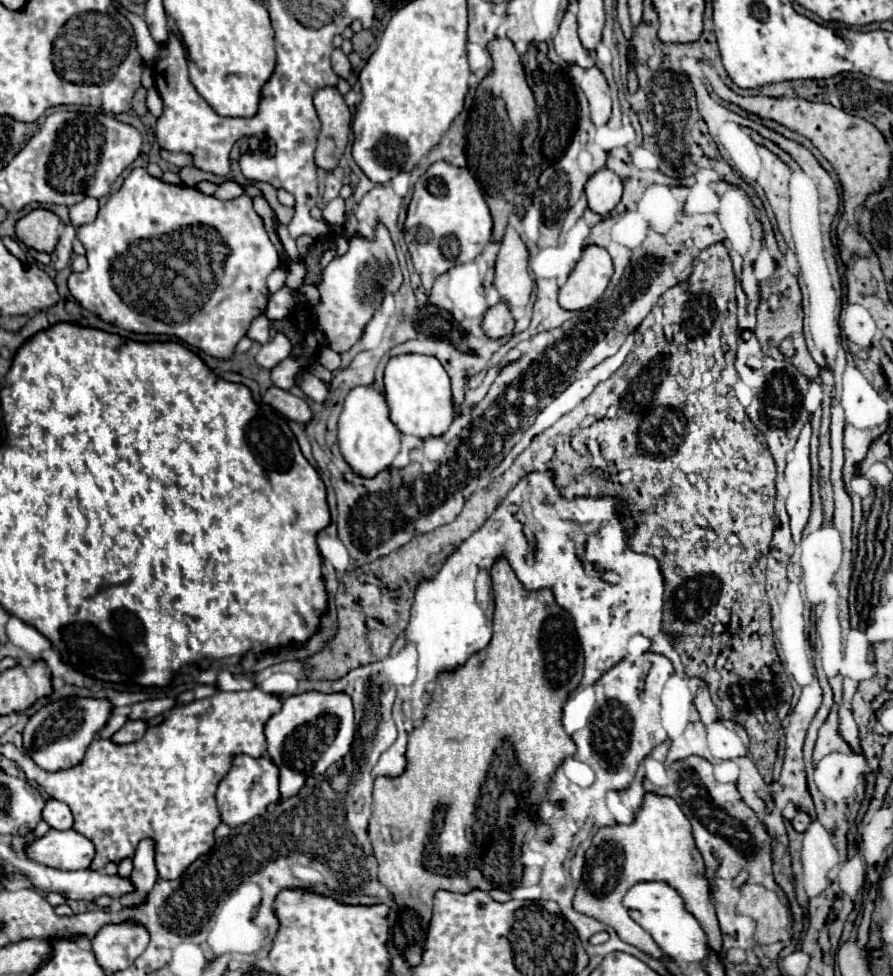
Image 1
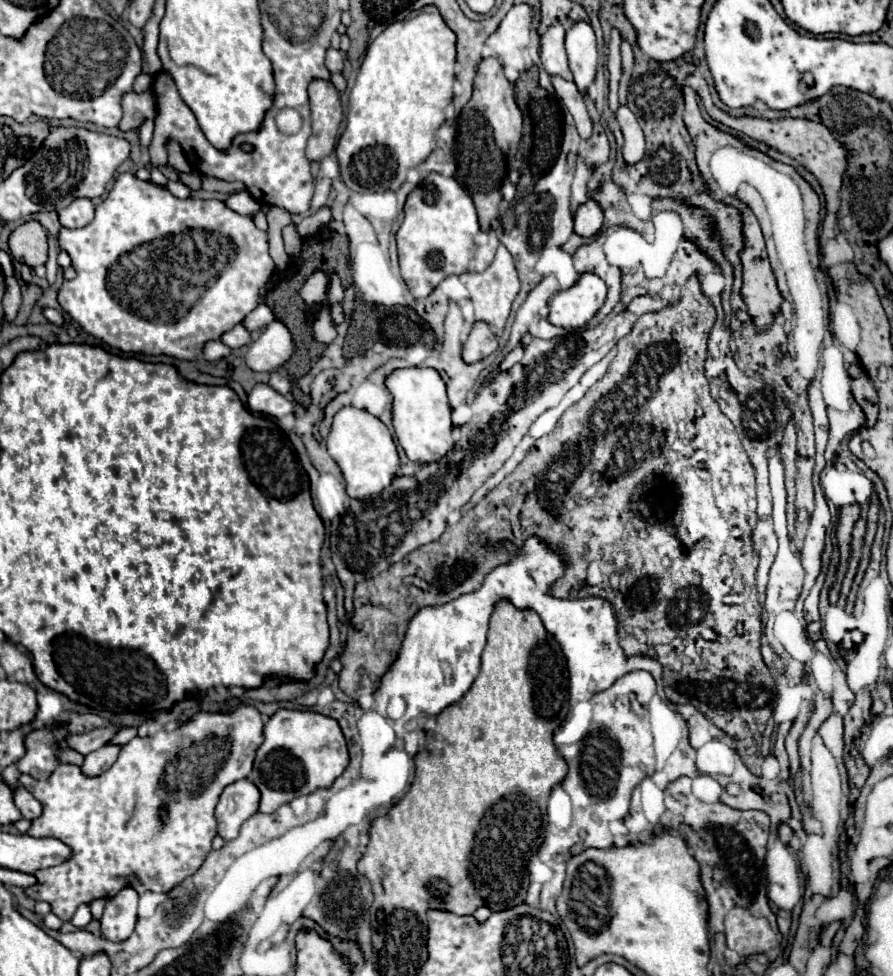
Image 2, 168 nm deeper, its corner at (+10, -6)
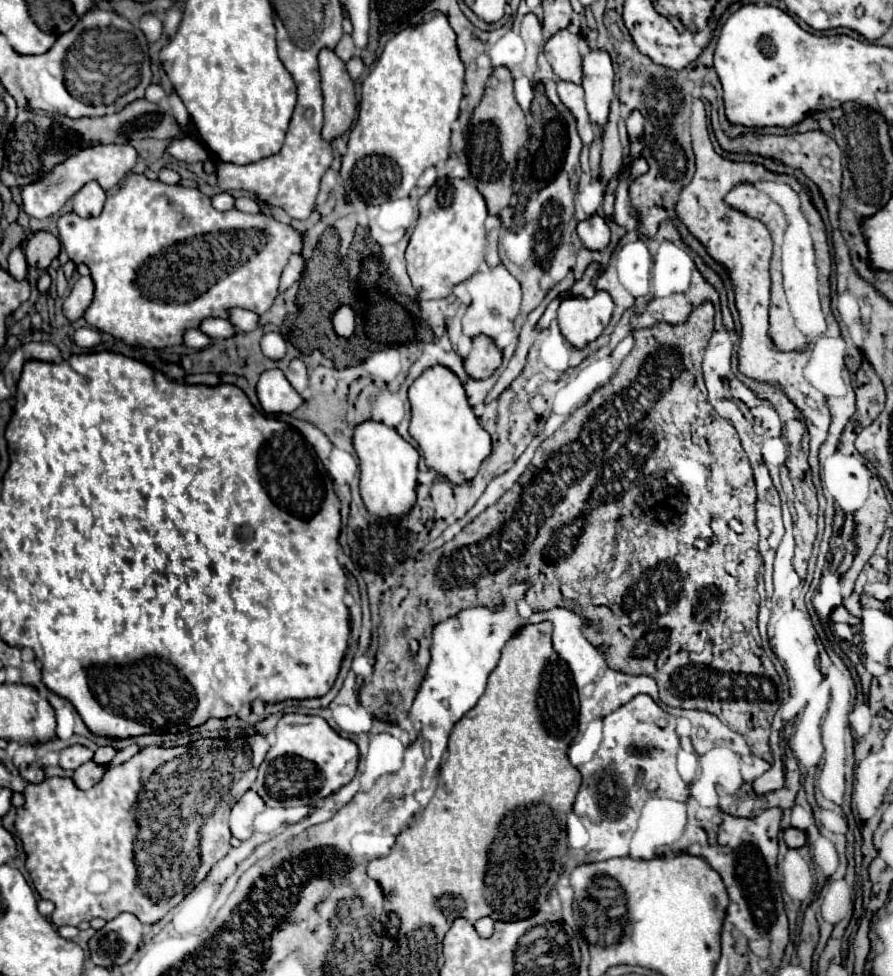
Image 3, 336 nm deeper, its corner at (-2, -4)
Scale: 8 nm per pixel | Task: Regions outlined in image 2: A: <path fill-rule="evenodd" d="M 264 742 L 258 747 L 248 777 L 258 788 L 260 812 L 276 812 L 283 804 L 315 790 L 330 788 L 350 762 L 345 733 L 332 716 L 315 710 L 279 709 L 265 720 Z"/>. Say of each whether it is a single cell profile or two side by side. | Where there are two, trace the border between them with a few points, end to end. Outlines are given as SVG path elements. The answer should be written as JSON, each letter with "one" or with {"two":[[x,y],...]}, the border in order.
{"A":"one"}

